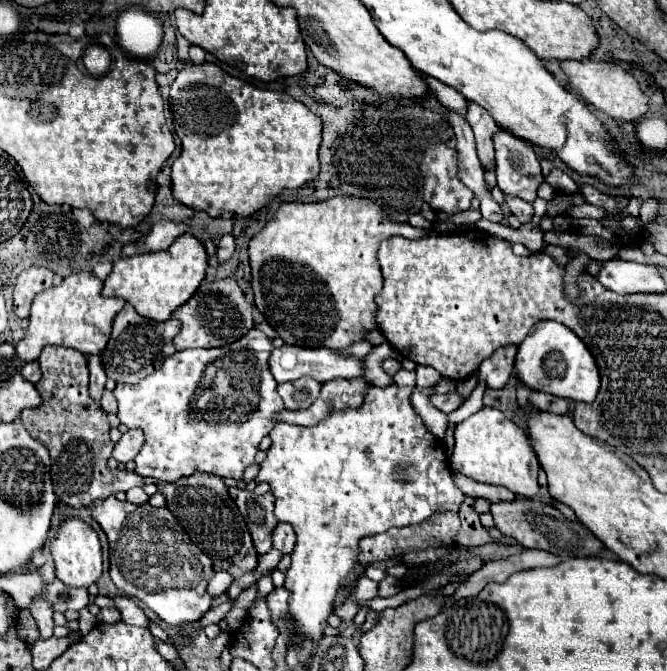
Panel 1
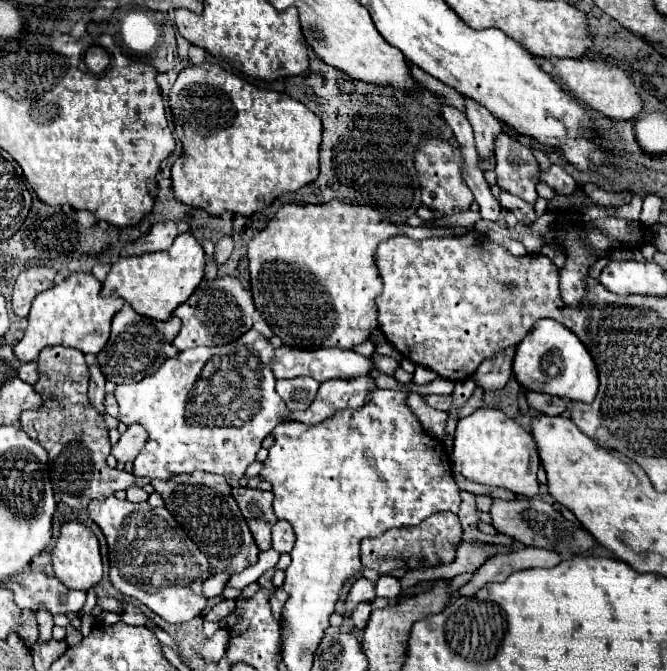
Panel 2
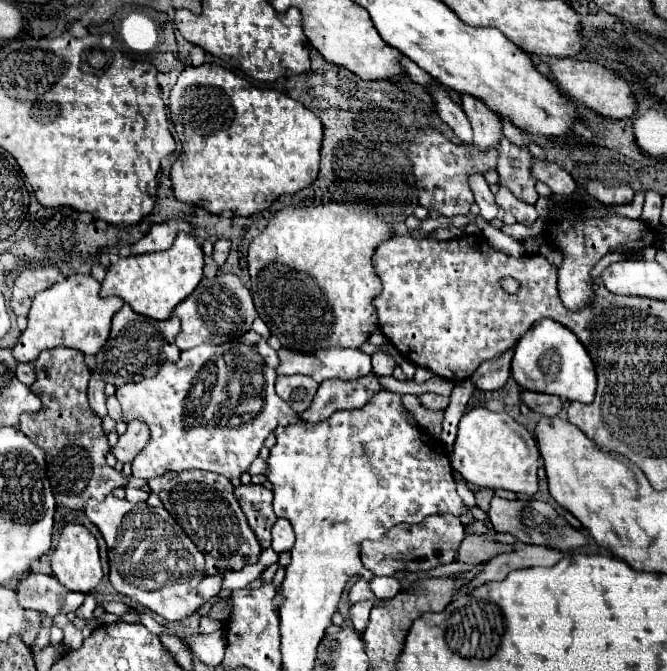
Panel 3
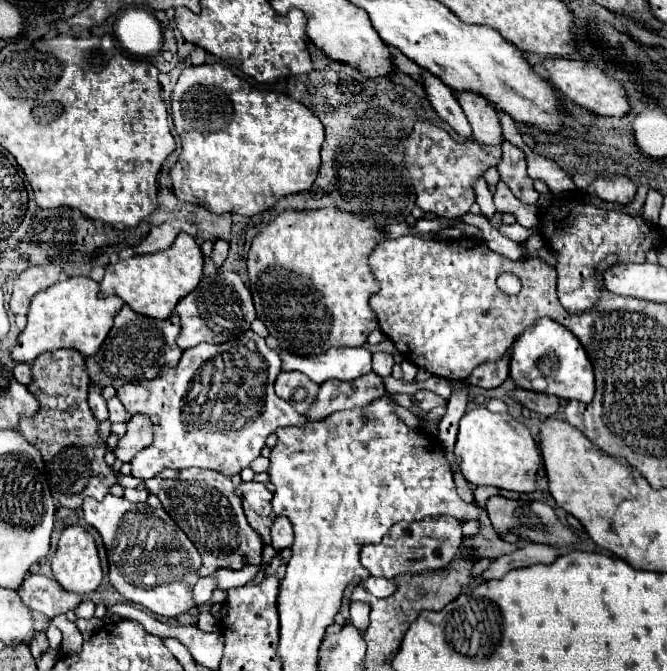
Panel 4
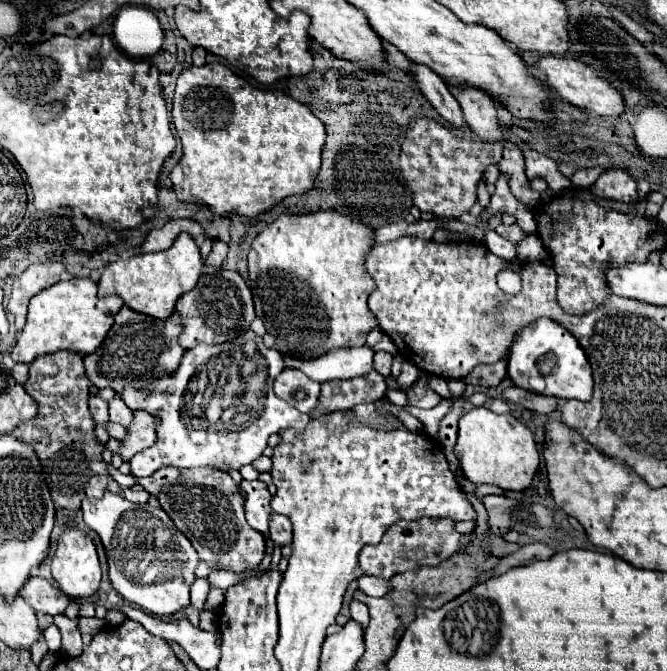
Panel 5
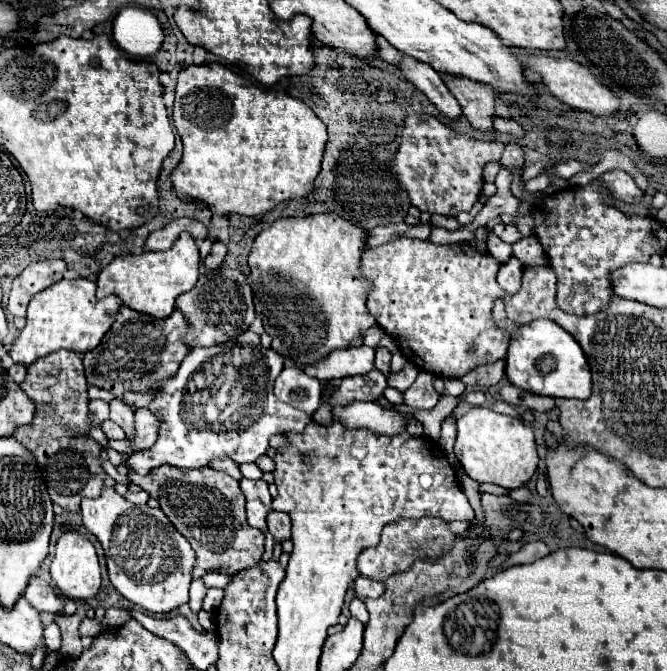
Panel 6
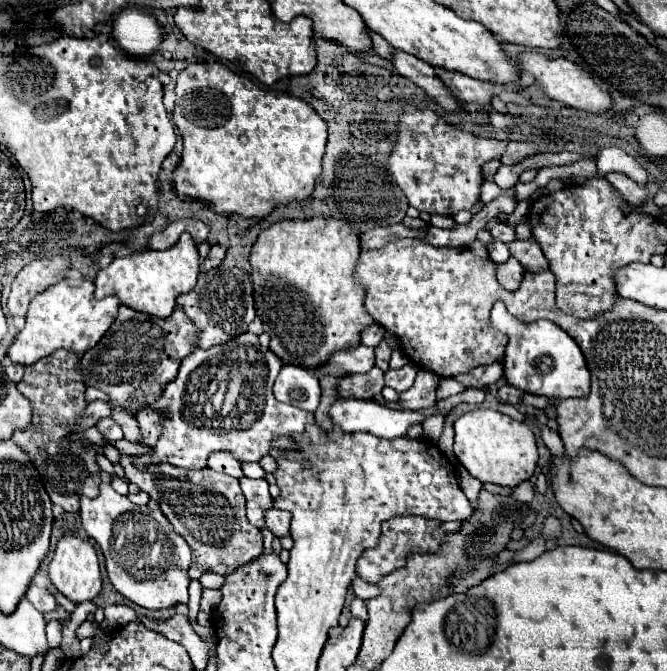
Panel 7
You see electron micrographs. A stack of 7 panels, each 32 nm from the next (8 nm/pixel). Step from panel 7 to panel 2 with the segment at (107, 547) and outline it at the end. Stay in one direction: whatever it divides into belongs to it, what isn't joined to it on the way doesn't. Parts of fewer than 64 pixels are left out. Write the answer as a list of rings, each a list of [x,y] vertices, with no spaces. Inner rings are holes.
[[[108,496],[106,500],[90,500],[88,504],[88,516],[92,522],[96,522],[106,536],[108,542],[108,558],[110,558],[110,582],[116,590],[120,590],[124,596],[140,602],[142,606],[150,608],[160,618],[168,620],[170,624],[188,622],[194,616],[198,616],[204,606],[206,598],[202,596],[202,582],[210,576],[208,572],[208,560],[198,550],[198,546],[186,536],[186,532],[176,524],[174,516],[166,508],[152,508],[148,502],[132,504],[128,500],[118,500],[116,496]]]

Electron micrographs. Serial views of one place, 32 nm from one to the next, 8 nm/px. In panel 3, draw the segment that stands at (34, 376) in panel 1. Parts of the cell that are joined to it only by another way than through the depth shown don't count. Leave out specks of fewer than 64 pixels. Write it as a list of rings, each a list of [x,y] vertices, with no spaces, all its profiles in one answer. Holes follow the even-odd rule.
[[[18,364],[18,368],[16,368],[16,378],[30,386],[30,384],[34,382],[34,368],[32,368],[32,364]]]

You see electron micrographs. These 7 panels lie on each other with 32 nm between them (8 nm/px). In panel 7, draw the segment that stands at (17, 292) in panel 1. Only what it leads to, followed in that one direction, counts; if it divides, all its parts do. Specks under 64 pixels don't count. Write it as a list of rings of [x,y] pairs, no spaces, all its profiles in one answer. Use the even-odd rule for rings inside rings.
[[[64,254],[38,258],[26,264],[12,282],[12,292],[8,298],[8,312],[12,316],[26,316],[28,304],[34,296],[50,288],[52,284],[66,278],[66,270],[70,268],[70,258]]]

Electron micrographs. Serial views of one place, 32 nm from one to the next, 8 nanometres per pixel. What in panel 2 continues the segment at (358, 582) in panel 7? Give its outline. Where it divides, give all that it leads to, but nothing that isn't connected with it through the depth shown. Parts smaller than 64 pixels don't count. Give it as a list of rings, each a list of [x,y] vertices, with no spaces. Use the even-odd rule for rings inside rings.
[[[380,576],[376,582],[374,582],[374,590],[376,590],[376,596],[380,598],[396,598],[400,594],[400,580],[394,576]]]

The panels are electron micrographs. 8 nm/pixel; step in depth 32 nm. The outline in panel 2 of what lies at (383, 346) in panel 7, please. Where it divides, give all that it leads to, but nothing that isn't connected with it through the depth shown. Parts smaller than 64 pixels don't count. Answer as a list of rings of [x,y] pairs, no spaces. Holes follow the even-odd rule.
[[[374,354],[374,356],[372,356],[372,360],[374,360],[376,370],[378,370],[378,372],[382,372],[382,374],[388,374],[388,376],[392,376],[392,374],[394,374],[394,370],[398,368],[398,362],[396,362],[394,358],[390,358],[390,356]]]

